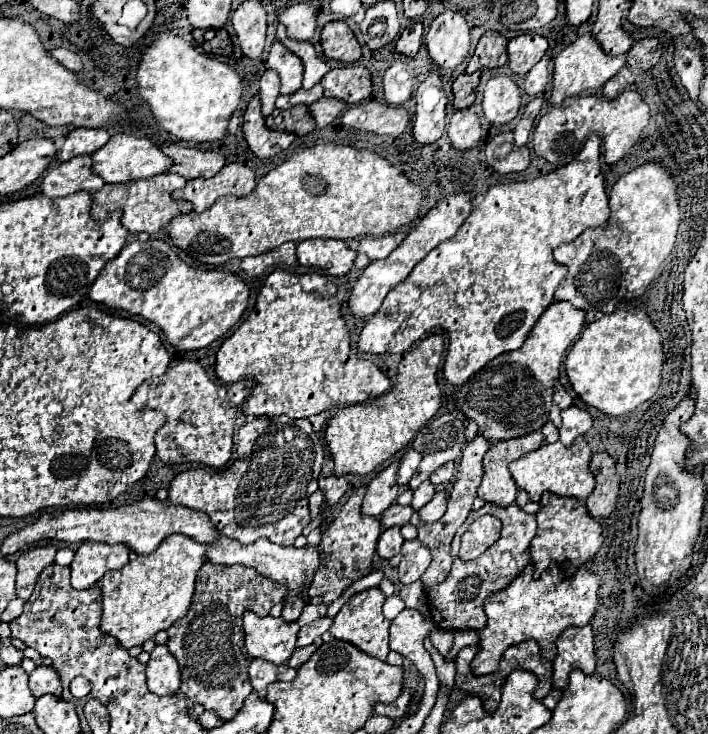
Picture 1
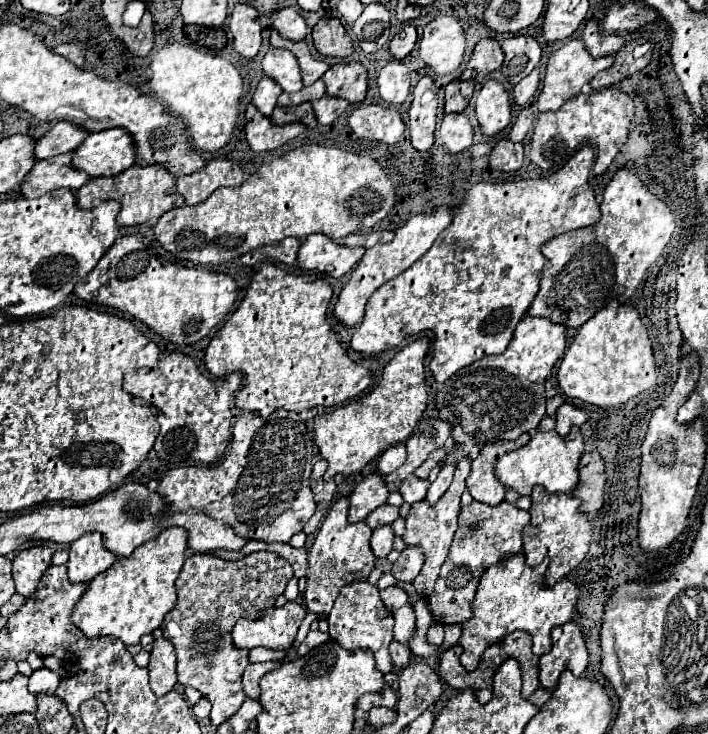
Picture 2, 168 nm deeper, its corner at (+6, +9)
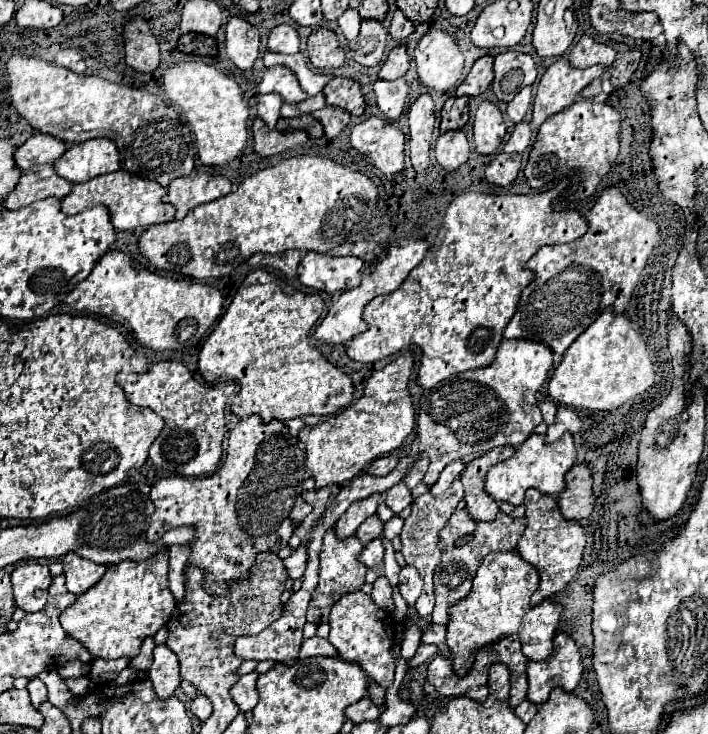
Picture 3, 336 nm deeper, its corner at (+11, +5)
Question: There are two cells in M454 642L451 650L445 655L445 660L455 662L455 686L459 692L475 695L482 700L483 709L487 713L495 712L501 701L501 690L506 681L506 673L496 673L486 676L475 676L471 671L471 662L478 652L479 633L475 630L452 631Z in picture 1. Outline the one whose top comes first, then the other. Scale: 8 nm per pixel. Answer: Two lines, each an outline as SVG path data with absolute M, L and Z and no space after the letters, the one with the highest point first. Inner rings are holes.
M455 630L452 631L454 642L453 645L451 645L451 650L449 650L449 653L445 655L445 660L451 660L454 661L457 653L462 648L465 648L467 646L476 646L479 645L479 633L475 630Z
M478 645L462 648L454 660L456 666L455 686L459 692L475 695L482 700L483 709L487 713L495 712L501 701L501 690L506 681L506 673L496 673L486 676L475 676L471 671L471 662L478 652Z

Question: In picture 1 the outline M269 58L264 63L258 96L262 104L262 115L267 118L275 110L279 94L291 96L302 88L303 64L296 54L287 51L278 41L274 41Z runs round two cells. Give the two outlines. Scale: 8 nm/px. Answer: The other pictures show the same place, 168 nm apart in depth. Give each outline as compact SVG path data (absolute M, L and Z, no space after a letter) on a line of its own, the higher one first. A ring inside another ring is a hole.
M274 41L269 52L269 58L264 68L277 72L280 78L280 94L291 96L302 88L304 78L303 64L296 54L287 51L278 41Z
M263 68L258 96L262 104L262 115L267 118L275 110L275 102L280 94L280 78L277 72Z

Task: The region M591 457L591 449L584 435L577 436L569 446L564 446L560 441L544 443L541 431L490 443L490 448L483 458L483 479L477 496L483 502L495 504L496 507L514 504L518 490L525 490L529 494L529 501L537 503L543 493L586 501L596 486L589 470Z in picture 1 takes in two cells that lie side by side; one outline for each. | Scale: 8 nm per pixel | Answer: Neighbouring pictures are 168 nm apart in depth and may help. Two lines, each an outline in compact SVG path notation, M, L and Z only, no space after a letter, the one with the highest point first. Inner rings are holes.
M541 431L490 443L490 448L483 458L483 479L477 490L477 496L483 502L495 504L496 507L514 504L518 489L509 473L509 464L533 452L542 444L544 437Z
M579 435L569 446L564 446L560 441L542 444L533 452L510 462L509 473L515 481L517 489L525 490L529 494L531 502L539 503L543 493L586 501L596 486L595 479L589 470L591 457L591 449L587 445L584 435Z

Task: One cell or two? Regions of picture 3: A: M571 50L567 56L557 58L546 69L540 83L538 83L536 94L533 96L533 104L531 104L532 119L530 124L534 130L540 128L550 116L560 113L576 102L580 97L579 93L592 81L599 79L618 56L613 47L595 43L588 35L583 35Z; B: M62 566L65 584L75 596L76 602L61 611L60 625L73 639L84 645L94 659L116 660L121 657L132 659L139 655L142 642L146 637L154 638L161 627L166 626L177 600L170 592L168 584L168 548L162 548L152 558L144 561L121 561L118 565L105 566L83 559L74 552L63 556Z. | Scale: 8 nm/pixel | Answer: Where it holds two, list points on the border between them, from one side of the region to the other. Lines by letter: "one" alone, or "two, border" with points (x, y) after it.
A: two, border (567, 56), (569, 64), (576, 68), (585, 68), (594, 64), (602, 65), (605, 68)
B: two, border (107, 566), (102, 577), (93, 586), (77, 596)

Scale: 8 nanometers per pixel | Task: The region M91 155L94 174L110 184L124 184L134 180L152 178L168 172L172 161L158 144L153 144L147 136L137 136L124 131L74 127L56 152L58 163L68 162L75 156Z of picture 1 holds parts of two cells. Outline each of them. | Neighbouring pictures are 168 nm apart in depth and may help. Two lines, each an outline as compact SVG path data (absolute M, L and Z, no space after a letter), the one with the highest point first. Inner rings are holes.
M74 127L56 152L58 163L68 162L75 156L92 155L107 144L111 135L108 129Z
M113 130L109 141L91 155L91 168L94 174L110 184L124 184L134 180L152 178L168 172L172 161L158 144L153 144L147 136L137 136L124 131Z

